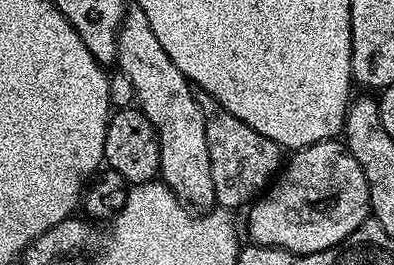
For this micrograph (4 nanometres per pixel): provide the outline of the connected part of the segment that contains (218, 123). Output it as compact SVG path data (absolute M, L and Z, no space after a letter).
M222 108L206 111L205 140L209 144L209 164L213 172L213 192L220 207L243 206L255 202L267 190L269 183L280 173L285 162L284 147L269 136L261 136L233 112Z

